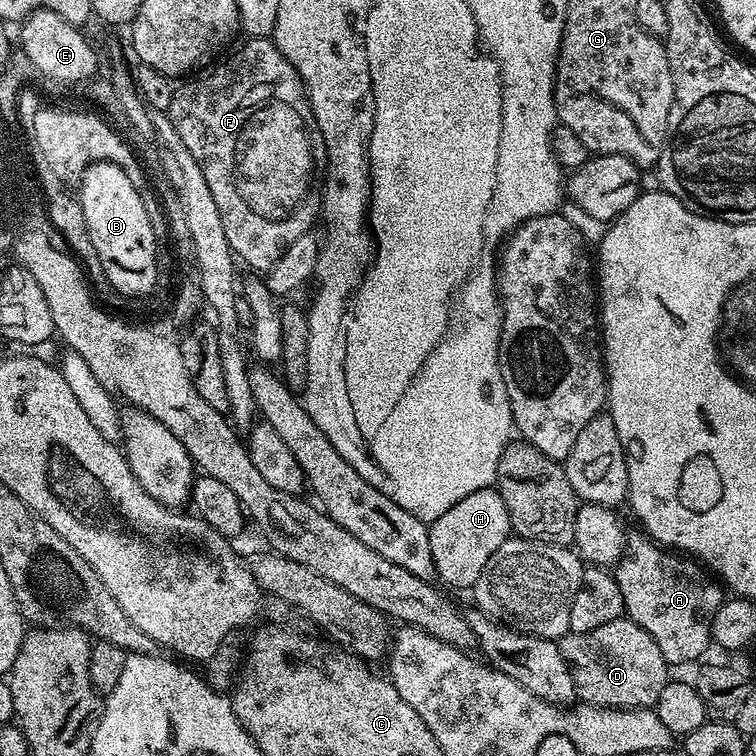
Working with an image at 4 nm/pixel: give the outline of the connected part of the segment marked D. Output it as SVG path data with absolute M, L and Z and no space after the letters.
M626 616L606 622L595 630L568 633L558 643L574 678L577 697L585 704L598 705L600 708L652 708L669 682L670 666L662 657L658 644Z

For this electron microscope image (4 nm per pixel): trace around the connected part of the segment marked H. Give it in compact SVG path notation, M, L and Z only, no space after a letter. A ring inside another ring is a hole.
M495 487L474 490L474 494L467 493L466 498L453 500L446 514L435 517L428 524L430 554L434 558L436 576L452 588L472 589L478 578L482 578L482 570L486 562L490 562L494 550L512 535L506 502L502 502Z

